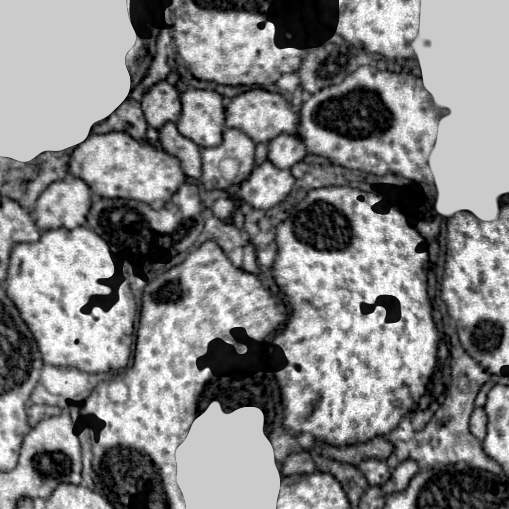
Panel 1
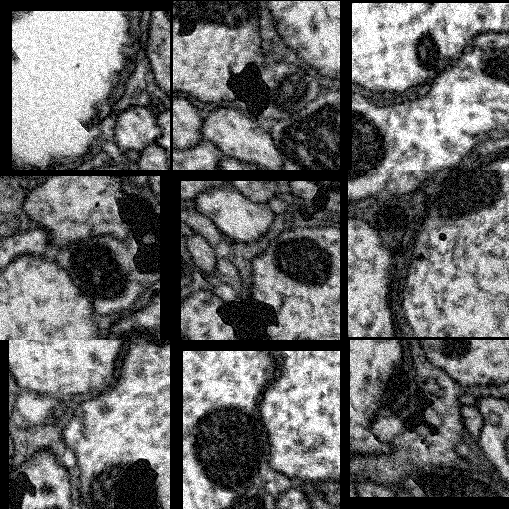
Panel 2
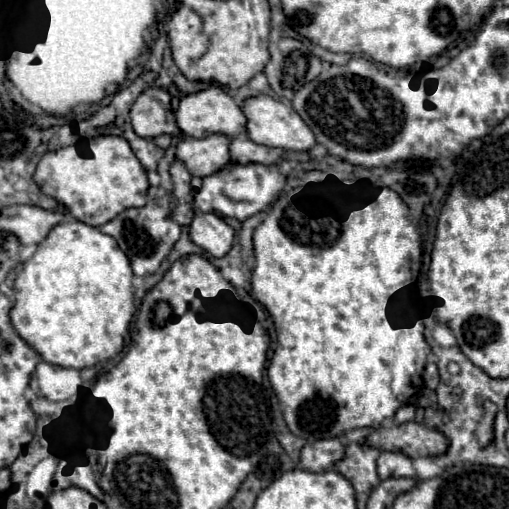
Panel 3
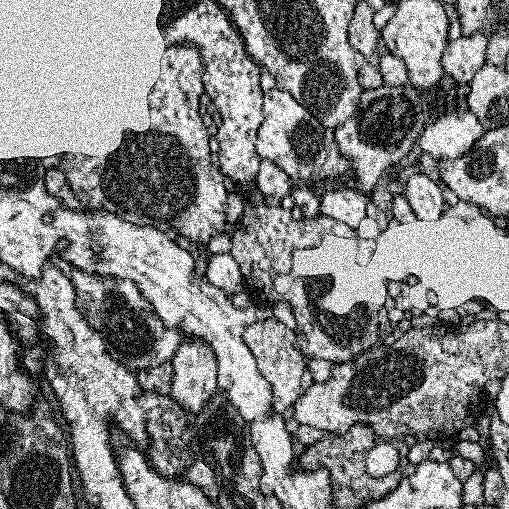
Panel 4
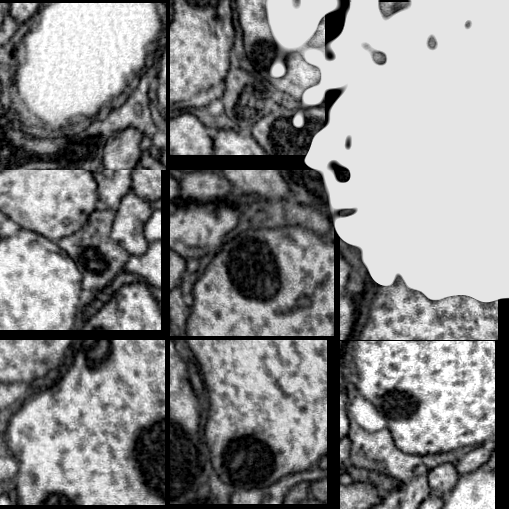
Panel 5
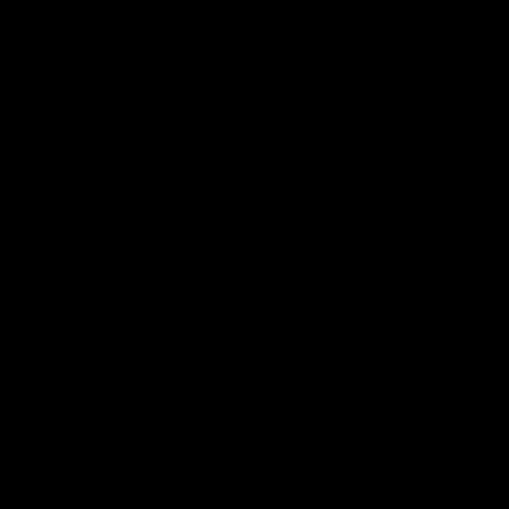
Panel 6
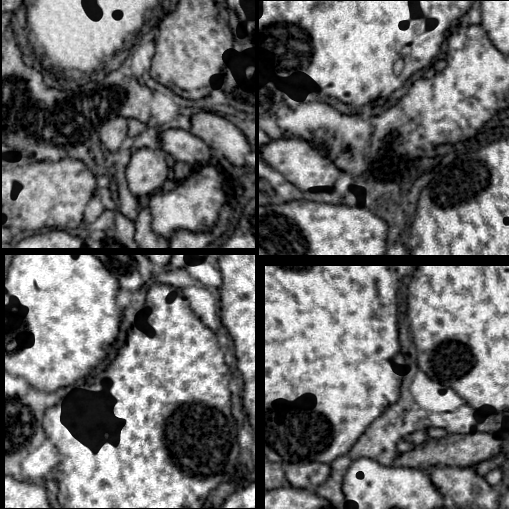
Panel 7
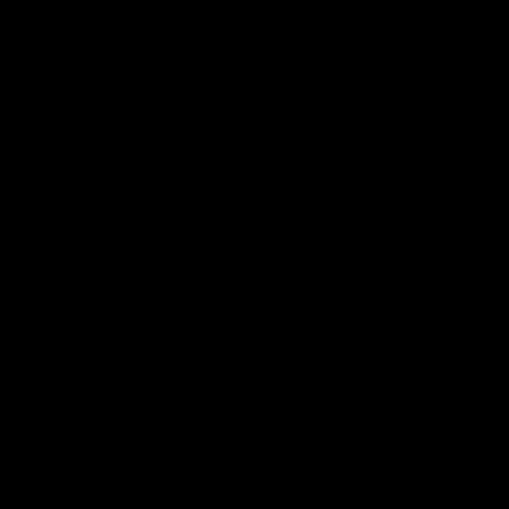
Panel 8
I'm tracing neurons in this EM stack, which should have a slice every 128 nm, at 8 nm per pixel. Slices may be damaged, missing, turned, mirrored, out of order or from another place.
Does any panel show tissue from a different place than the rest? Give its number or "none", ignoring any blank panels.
4

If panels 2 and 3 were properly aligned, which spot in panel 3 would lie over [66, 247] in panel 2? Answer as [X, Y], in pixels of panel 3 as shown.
[99, 213]

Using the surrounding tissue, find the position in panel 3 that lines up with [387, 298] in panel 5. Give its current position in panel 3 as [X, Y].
[447, 218]

